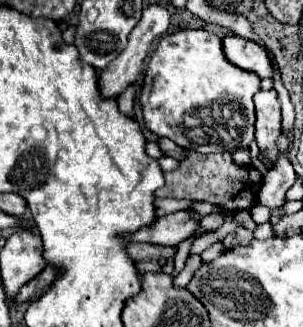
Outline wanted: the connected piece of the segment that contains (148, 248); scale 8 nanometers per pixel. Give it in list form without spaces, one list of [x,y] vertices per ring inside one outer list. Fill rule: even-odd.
[[[130,242],[130,256],[134,256],[140,272],[162,272],[160,260],[170,260],[176,256],[176,246],[158,246],[148,242]]]

